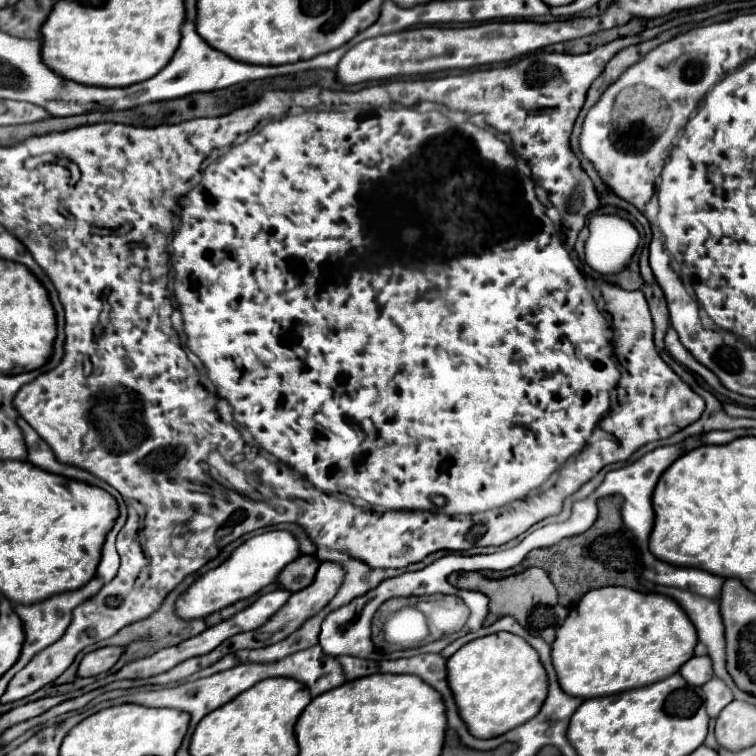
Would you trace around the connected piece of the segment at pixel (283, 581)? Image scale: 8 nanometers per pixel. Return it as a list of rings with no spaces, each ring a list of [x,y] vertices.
[[[299,556],[295,562],[289,562],[277,576],[277,582],[287,592],[299,592],[307,584],[313,582],[315,570],[319,568],[319,560],[315,556]]]

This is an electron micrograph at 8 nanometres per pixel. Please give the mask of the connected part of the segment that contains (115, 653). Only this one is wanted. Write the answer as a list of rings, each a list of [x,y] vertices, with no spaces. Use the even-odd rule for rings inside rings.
[[[105,646],[99,650],[93,650],[83,656],[77,674],[79,676],[97,676],[101,672],[107,672],[123,654],[123,646]]]

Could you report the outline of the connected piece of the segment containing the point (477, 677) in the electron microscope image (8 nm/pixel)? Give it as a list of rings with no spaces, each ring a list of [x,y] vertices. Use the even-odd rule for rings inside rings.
[[[511,632],[489,634],[483,638],[471,640],[463,648],[459,648],[447,660],[447,678],[453,690],[455,702],[459,706],[459,716],[463,718],[463,722],[467,722],[471,734],[475,734],[477,738],[493,738],[521,726],[525,720],[529,720],[539,712],[539,708],[547,698],[547,674],[539,660],[537,650],[527,640]]]

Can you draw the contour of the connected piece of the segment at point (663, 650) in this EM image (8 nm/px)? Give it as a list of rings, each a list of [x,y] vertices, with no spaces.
[[[623,586],[587,592],[577,612],[557,630],[551,658],[559,684],[581,698],[607,696],[663,680],[693,656],[697,630],[685,610],[661,594],[641,594]]]

